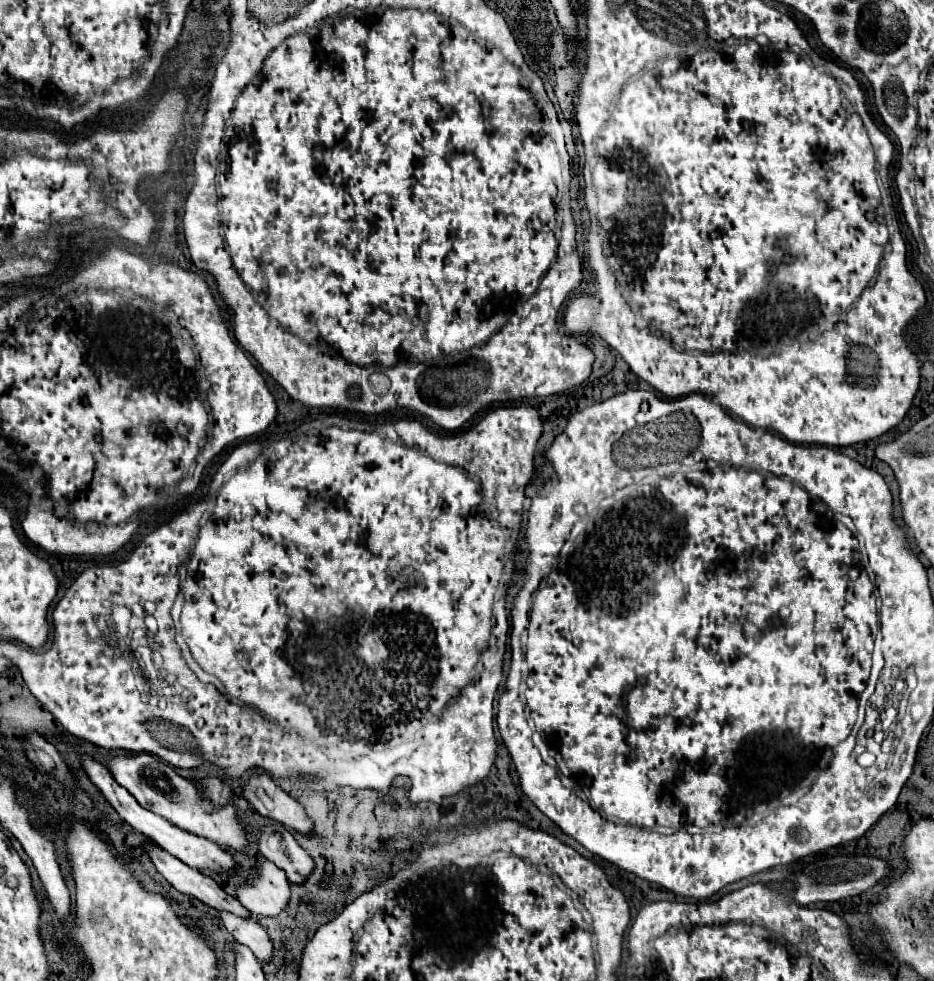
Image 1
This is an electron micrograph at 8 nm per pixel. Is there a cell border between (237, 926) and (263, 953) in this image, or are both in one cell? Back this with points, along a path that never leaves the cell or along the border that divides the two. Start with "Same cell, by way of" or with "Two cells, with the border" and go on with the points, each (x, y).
Same cell, by way of (248, 938)

